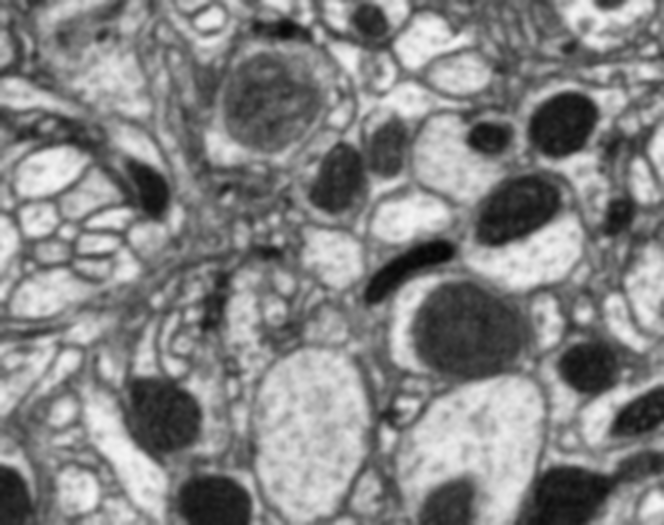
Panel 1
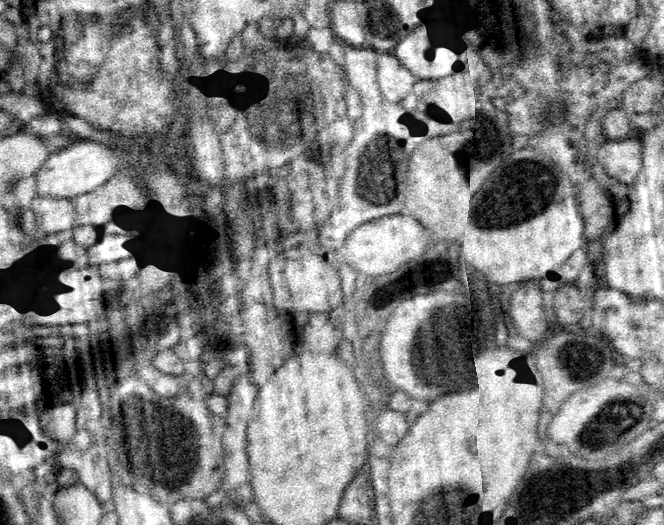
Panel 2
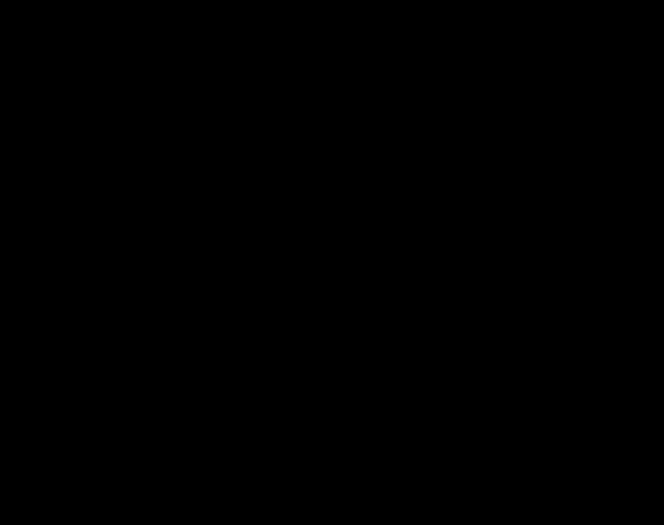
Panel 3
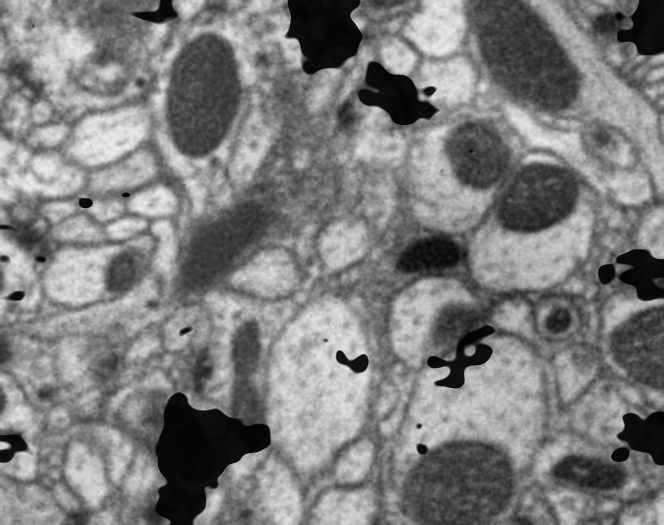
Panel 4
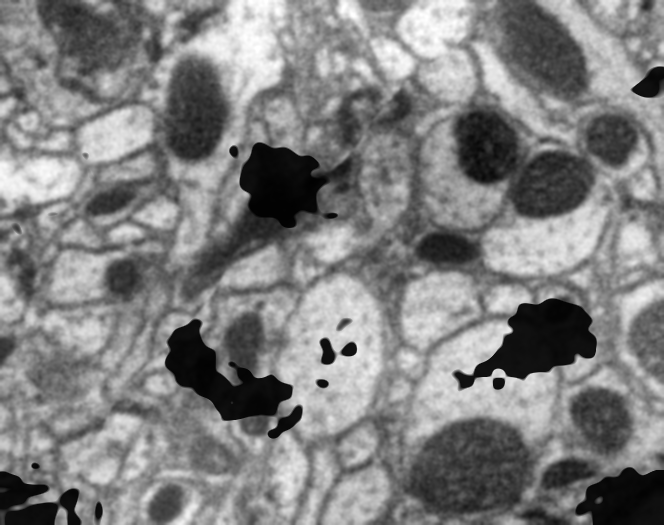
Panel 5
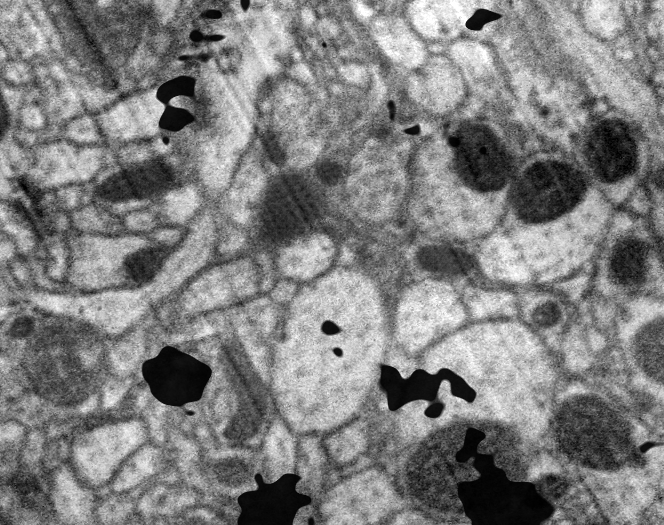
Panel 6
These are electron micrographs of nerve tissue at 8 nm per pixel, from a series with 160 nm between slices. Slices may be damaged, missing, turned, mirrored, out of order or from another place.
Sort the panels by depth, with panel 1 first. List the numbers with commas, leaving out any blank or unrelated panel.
1, 2, 4, 5, 6

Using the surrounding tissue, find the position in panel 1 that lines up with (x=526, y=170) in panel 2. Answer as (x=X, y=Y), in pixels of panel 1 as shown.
(x=537, y=177)

